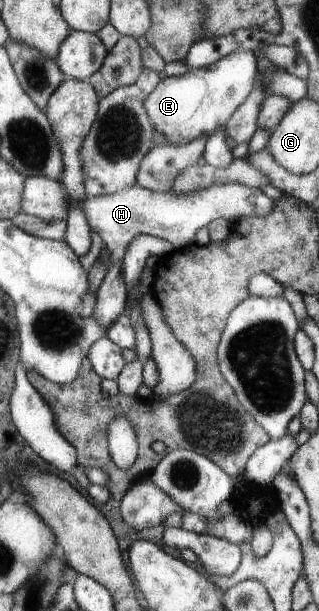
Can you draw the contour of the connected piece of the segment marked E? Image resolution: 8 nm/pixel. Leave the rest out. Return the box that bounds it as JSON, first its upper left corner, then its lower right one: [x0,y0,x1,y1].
[144,50,256,146]

